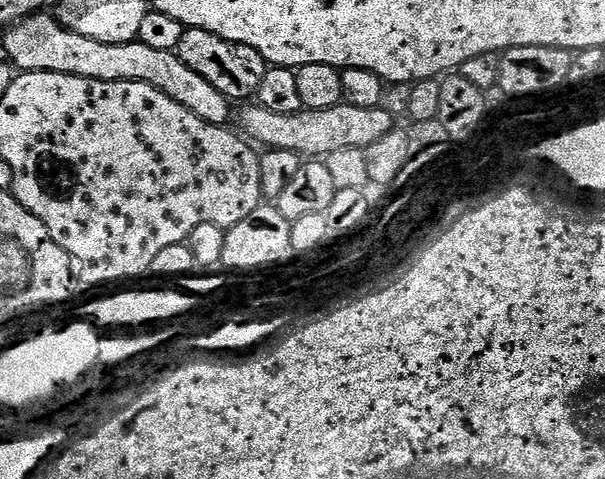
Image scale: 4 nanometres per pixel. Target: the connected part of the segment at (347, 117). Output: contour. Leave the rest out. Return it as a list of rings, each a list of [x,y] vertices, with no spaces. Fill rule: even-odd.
[[[255,102],[245,103],[241,108],[244,109],[240,112],[241,129],[239,128],[239,131],[253,145],[259,146],[264,150],[269,148],[274,150],[290,150],[294,154],[301,156],[301,158],[323,158],[330,154],[335,154],[338,150],[369,148],[374,146],[374,142],[378,142],[378,138],[386,138],[386,134],[390,134],[394,130],[394,117],[382,106],[378,108],[350,106],[342,102],[338,106],[330,106],[330,110],[310,110],[305,108],[304,111],[298,114],[274,114],[272,111],[266,110],[261,104]]]

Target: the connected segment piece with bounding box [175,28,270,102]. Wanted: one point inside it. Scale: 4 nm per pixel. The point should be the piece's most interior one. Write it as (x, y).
(236, 71)

